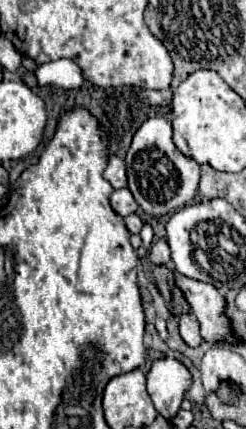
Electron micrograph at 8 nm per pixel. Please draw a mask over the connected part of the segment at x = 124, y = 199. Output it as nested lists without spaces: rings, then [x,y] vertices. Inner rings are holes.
[[[129,188],[115,190],[115,192],[111,194],[111,206],[113,206],[113,210],[115,210],[117,214],[121,214],[121,216],[129,216],[129,214],[133,214],[133,212],[139,208],[139,204],[135,202],[133,194],[129,192]]]

